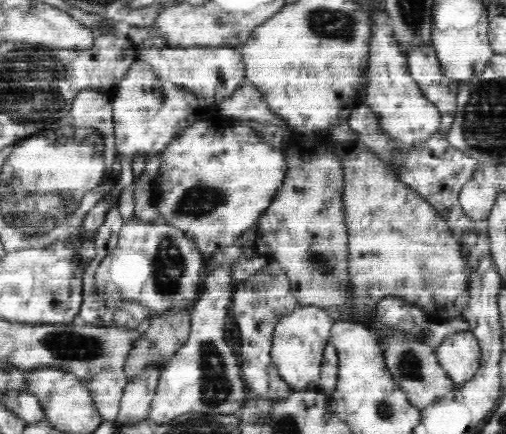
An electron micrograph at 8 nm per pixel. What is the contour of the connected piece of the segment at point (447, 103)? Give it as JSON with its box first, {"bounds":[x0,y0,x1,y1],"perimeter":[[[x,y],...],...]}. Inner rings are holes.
{"bounds":[406,45,459,139],"perimeter":[[[432,45],[406,51],[406,64],[411,76],[441,113],[438,135],[446,139],[457,111],[457,89],[459,82],[450,79],[442,69]]]}

